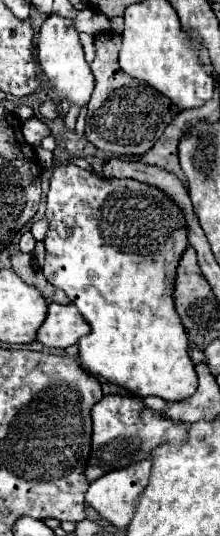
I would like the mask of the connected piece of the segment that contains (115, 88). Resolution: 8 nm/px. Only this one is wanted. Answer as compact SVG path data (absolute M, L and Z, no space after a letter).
M109 31L105 35L95 37L97 55L91 63L91 71L95 75L95 91L87 105L85 137L99 151L111 153L115 157L143 155L155 145L167 123L179 113L179 107L175 107L167 97L157 93L147 83L141 83L125 75L117 63L119 47L121 47L119 33Z

